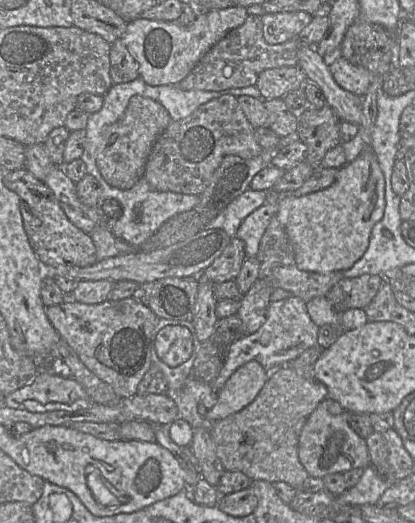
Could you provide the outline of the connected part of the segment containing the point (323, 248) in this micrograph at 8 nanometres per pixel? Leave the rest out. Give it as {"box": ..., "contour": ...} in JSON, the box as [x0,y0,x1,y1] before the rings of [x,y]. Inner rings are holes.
{"box":[277,75,385,274],"contour":[[[374,75],[363,96],[364,141],[367,148],[351,163],[339,169],[336,181],[326,189],[300,197],[286,197],[279,203],[277,217],[285,228],[297,267],[320,274],[350,269],[367,251],[373,226],[385,211],[385,178],[377,157],[369,147],[378,116],[377,92],[384,76]]]}

